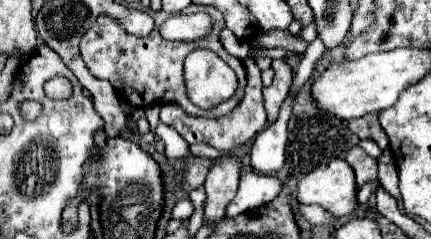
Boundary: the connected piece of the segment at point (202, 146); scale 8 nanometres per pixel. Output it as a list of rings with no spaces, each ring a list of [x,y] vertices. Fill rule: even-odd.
[[[206,142],[192,144],[192,146],[190,146],[190,152],[192,152],[194,156],[198,156],[198,158],[210,158],[210,160],[216,160],[216,158],[222,156],[220,150],[216,150],[214,146],[210,146],[210,144],[206,144]]]

